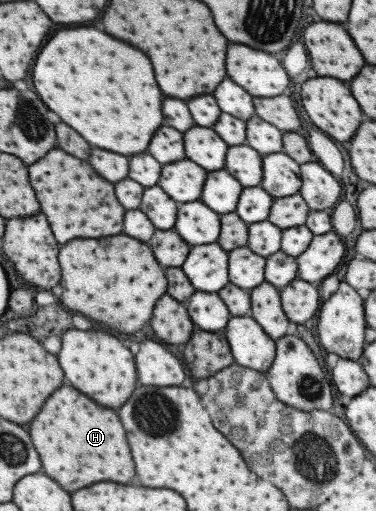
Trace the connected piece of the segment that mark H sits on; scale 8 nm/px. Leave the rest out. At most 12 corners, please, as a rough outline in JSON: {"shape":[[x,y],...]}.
{"shape":[[62,386],[28,424],[66,492],[134,476],[116,414]]}

